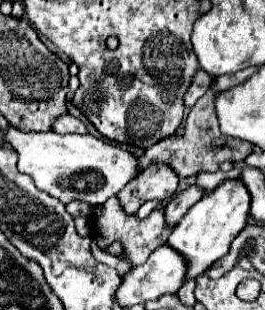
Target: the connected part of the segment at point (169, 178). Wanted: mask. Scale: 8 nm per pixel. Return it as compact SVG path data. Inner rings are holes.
M148 165L148 169L144 169L134 181L130 181L128 187L124 187L124 191L120 191L118 199L124 211L128 215L134 215L138 207L150 199L170 199L176 193L178 183L180 177L176 177L168 165Z

